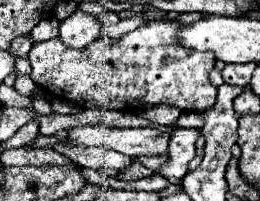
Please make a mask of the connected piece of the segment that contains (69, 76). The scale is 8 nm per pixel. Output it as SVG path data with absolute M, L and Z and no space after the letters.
M152 20L150 24L144 24L134 32L122 36L120 40L98 38L84 50L68 48L60 38L32 44L32 50L28 54L32 66L30 78L48 94L90 108L98 106L118 112L138 112L146 106L158 104L172 104L184 112L212 108L216 102L216 88L210 84L208 74L214 68L214 56L212 52L188 52L186 48L176 48L176 44L172 44L172 32L176 32L176 28L180 28L176 20Z

